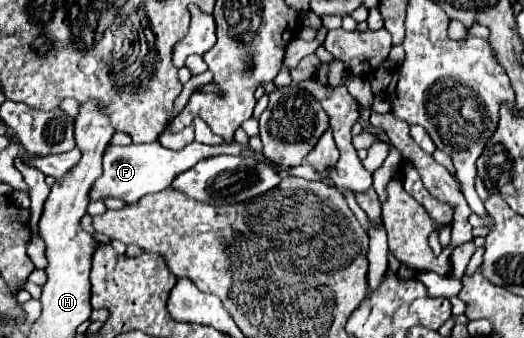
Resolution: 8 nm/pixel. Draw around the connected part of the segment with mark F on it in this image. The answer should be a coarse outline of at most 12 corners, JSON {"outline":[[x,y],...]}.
{"outline":[[160,142],[108,146],[104,174],[90,200],[138,202],[166,190],[178,174],[218,154],[260,152],[246,146]]}

